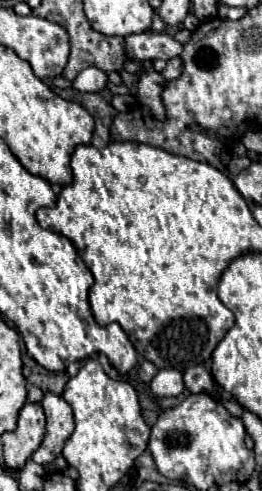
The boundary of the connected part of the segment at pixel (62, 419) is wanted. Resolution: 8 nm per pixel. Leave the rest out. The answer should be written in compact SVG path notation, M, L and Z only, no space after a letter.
M45 393L41 407L47 415L47 433L41 443L41 447L33 453L33 461L39 465L51 463L55 457L61 455L61 449L69 435L73 433L75 419L73 419L73 409L71 405L55 393Z

